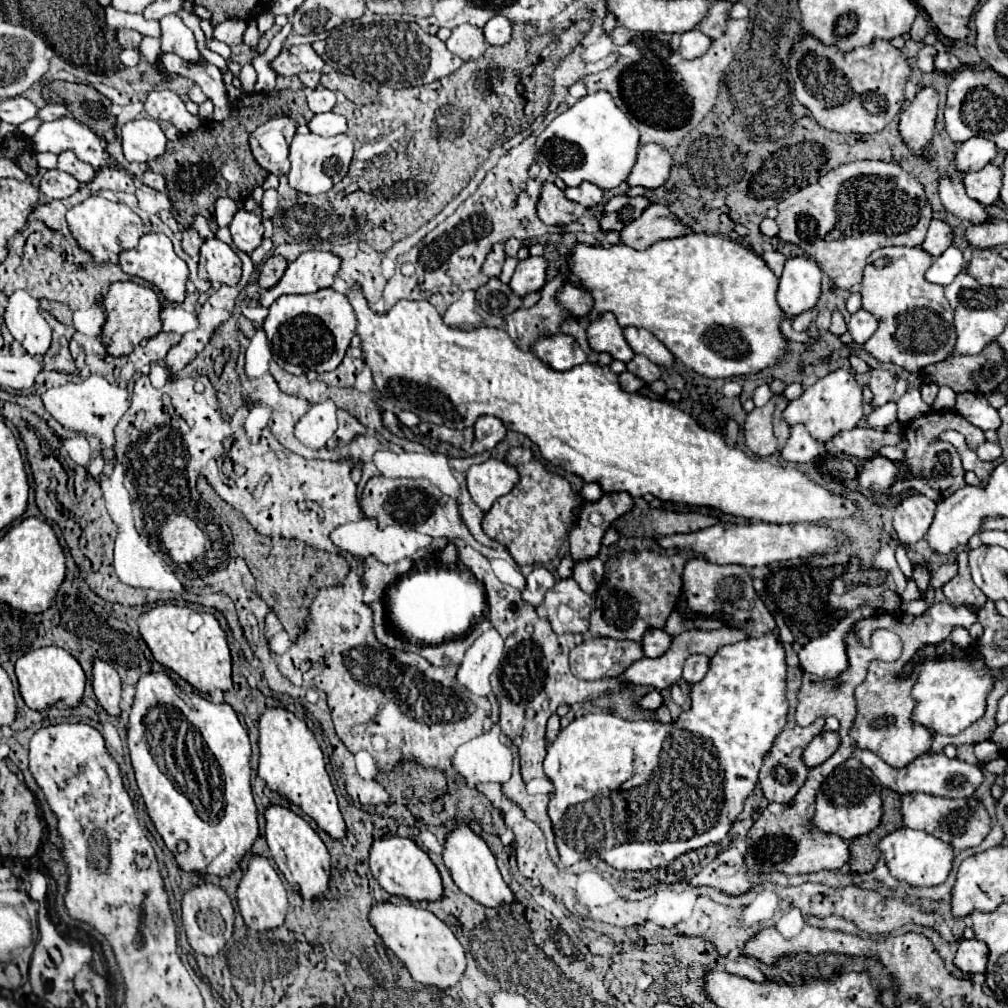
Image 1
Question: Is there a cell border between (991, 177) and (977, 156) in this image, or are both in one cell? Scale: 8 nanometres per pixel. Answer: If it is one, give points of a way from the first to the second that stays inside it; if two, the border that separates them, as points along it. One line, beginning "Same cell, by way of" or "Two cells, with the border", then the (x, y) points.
Two cells, with the border (962, 176), (971, 172), (978, 172), (987, 164), (995, 162)

